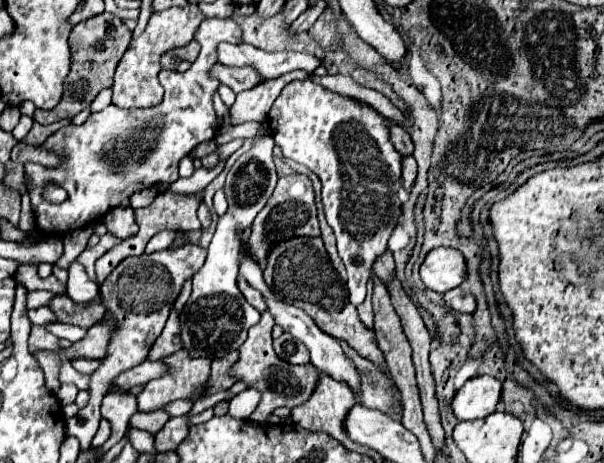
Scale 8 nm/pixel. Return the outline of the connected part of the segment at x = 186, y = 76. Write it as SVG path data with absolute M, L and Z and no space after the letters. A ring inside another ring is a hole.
M205 19L199 31L195 31L195 41L201 45L201 53L191 63L189 71L159 71L159 83L165 89L165 97L159 105L147 109L121 109L111 103L103 111L89 115L83 125L67 125L41 145L59 155L59 167L25 163L25 175L31 183L31 207L37 229L41 229L43 235L63 237L69 231L101 221L135 191L155 187L157 183L173 183L179 179L179 161L199 143L215 137L219 125L213 109L213 93L219 81L209 77L209 69L217 63L217 45L221 41L239 43L241 29L233 19ZM45 181L55 181L65 187L69 193L67 201L59 205L47 203L41 197Z

